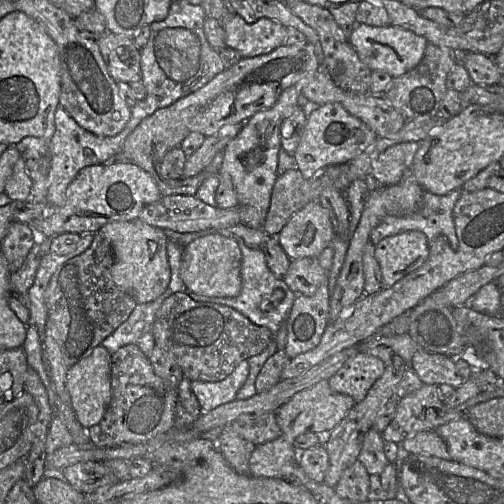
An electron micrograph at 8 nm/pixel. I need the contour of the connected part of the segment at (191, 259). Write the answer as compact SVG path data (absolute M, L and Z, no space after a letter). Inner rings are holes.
M218 233L208 234L193 240L184 248L180 277L187 289L195 294L234 298L242 287L241 259L242 253L235 239Z

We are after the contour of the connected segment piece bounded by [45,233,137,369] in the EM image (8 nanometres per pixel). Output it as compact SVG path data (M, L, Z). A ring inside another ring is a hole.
M96 233L90 246L58 269L47 286L45 334L51 335L56 340L67 369L87 358L95 347L100 346L105 338L128 319L137 304L133 297L118 288L113 281L111 275L113 264L114 254L110 242L101 233Z

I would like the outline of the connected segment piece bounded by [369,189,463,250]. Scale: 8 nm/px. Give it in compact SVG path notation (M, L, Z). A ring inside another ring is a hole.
M461 189L453 190L446 195L436 195L425 191L423 206L419 211L402 217L386 217L371 231L370 242L376 245L386 237L415 230L426 235L429 245L439 236L444 235L451 248L457 250L459 241L453 210L462 193Z

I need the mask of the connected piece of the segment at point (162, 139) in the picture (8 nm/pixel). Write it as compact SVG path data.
M311 43L297 45L282 45L272 52L255 57L242 57L235 65L225 68L217 74L206 85L197 91L177 100L170 106L158 109L148 116L134 129L126 138L121 151L113 161L128 161L136 164L148 172L155 180L162 196L172 194L196 195L203 180L207 177L205 172L189 178L168 179L161 174L161 162L168 151L175 147L180 147L182 141L191 133L199 132L205 137L215 135L223 126L228 124L244 125L254 114L271 108L278 100L283 91L289 87L301 87L306 85L320 68L320 64L315 55L314 47Z

